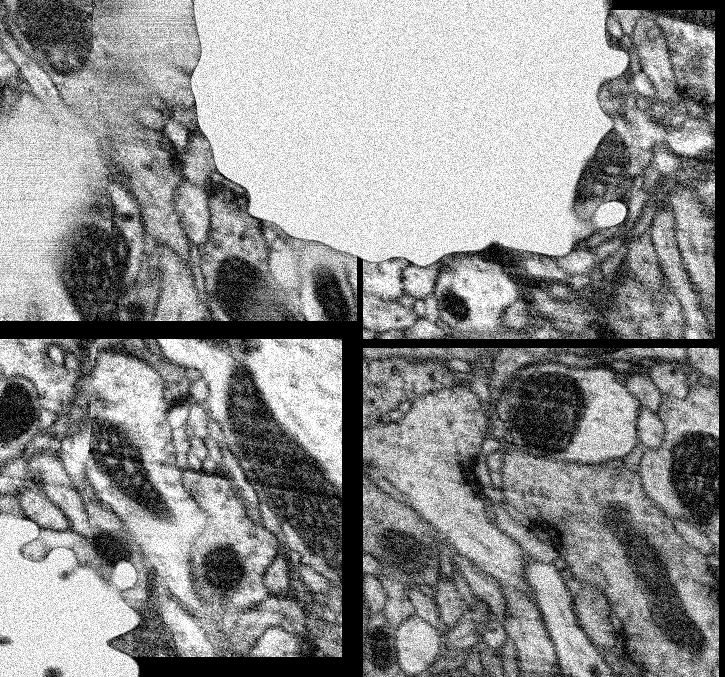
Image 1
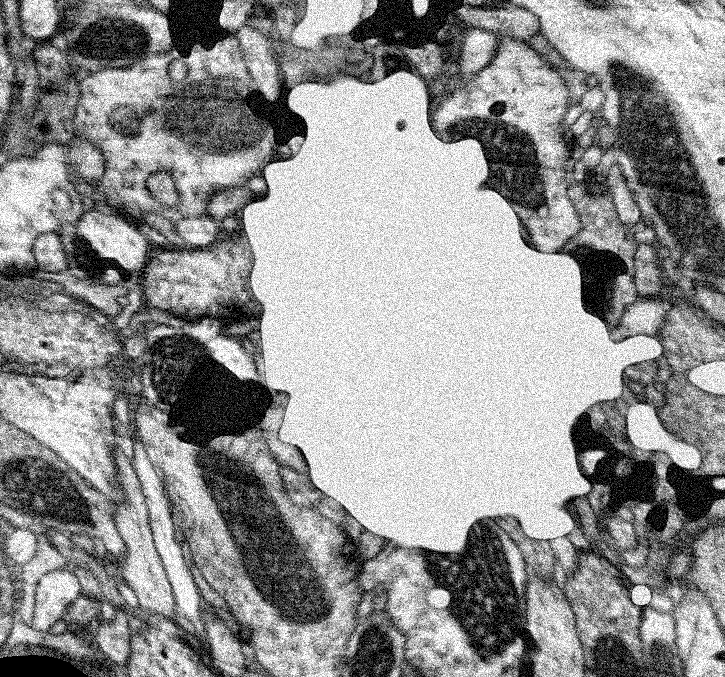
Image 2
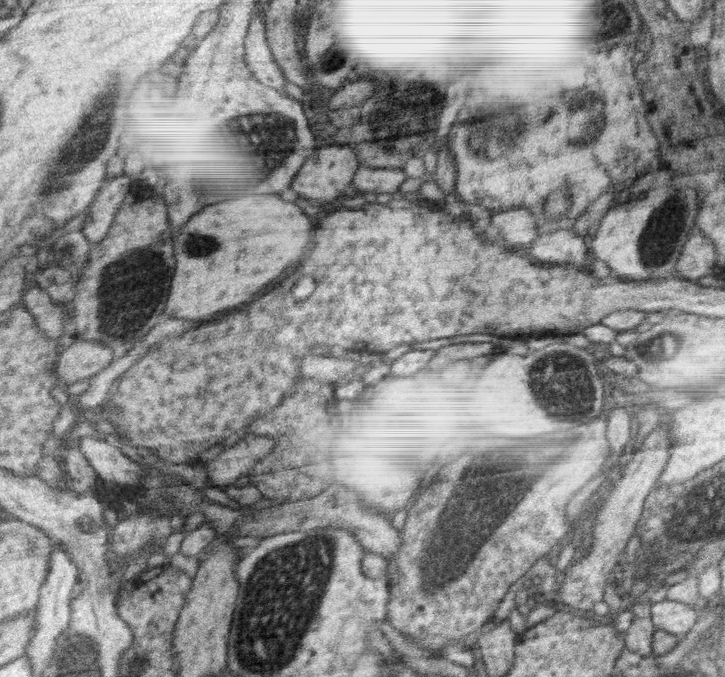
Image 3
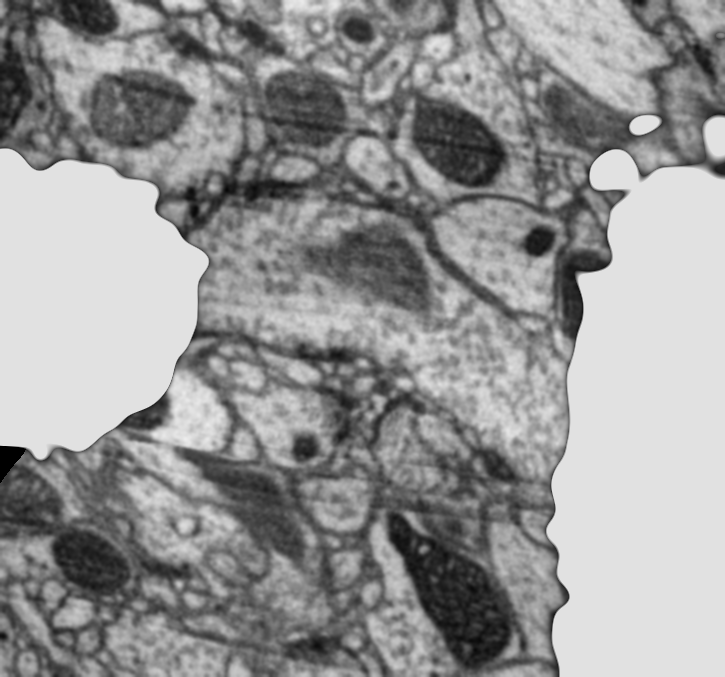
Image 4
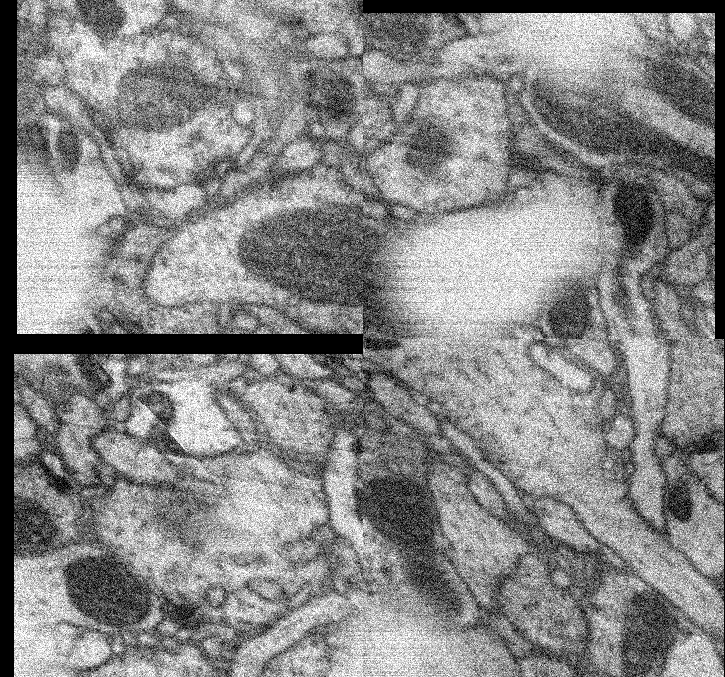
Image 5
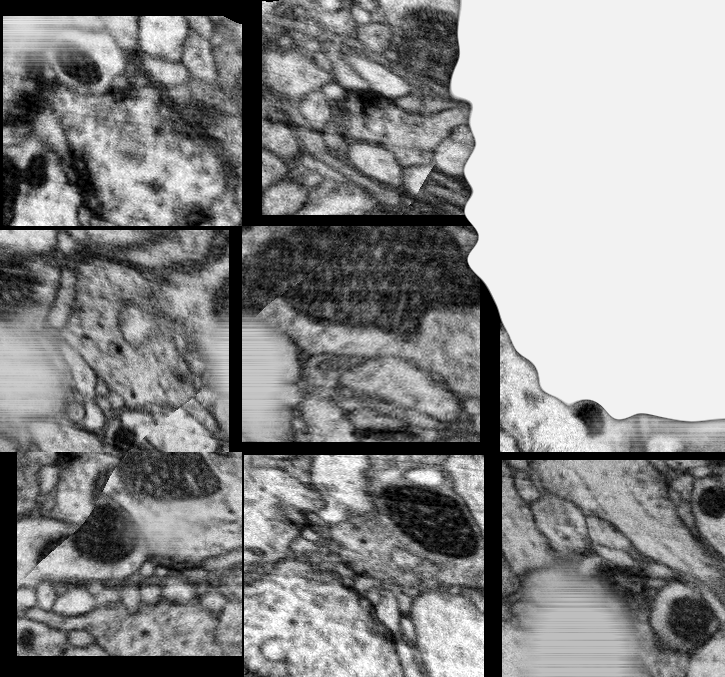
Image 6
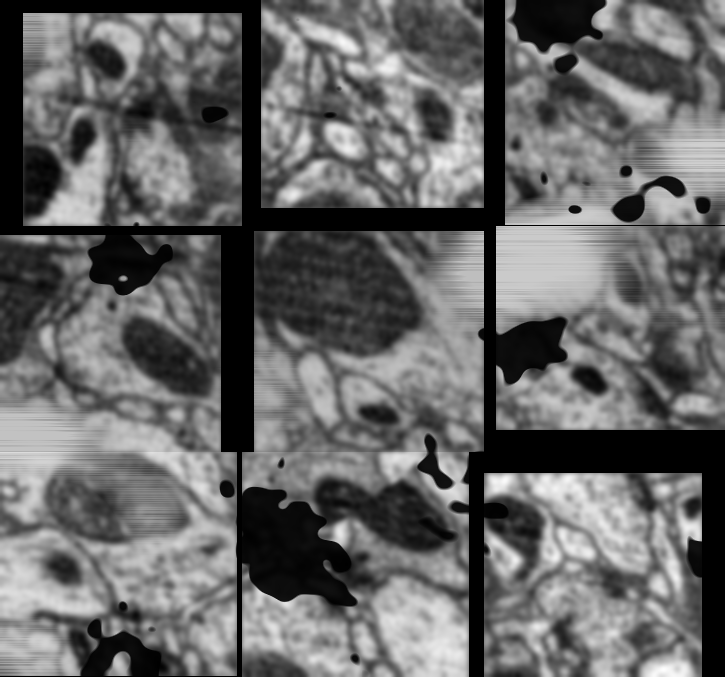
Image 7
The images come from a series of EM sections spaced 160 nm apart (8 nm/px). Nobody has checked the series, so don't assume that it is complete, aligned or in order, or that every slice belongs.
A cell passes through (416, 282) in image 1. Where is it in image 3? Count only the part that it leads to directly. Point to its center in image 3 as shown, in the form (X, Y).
(698, 257)

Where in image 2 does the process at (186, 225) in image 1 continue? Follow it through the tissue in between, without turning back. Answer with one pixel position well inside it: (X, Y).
(564, 550)

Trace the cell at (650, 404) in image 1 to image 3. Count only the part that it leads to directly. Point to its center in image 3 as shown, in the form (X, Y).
(461, 352)

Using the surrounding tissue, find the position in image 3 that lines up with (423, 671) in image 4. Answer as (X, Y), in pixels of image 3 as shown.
(320, 664)

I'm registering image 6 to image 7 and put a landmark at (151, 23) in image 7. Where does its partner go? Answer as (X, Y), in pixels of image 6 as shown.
(120, 31)

